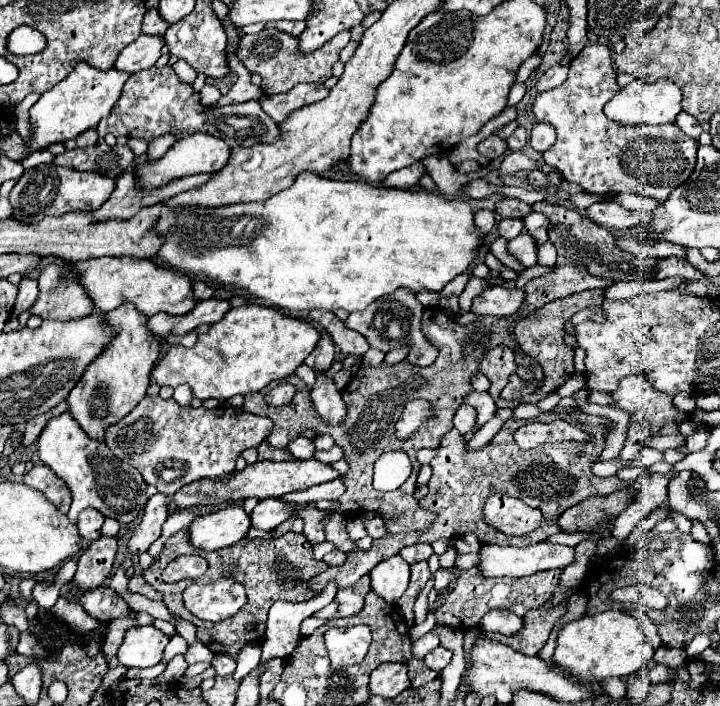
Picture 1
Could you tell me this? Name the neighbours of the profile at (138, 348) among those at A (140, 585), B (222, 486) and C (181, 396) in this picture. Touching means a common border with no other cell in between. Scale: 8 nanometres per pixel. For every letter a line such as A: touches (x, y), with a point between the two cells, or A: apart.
A: apart
B: apart
C: apart

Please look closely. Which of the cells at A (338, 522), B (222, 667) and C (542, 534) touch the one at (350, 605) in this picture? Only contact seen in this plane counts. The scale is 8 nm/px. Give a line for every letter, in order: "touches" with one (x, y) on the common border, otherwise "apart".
A: apart
B: apart
C: touches (354, 582)

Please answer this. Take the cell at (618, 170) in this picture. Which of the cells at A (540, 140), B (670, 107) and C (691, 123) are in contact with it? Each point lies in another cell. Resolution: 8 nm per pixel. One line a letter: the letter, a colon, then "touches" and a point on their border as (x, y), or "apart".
A: touches (553, 128)
B: touches (628, 124)
C: touches (684, 132)

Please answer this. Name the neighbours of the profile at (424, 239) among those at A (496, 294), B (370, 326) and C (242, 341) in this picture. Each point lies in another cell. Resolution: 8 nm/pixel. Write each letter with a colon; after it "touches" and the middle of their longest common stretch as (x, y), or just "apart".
A: apart
B: touches (384, 296)
C: touches (279, 308)

